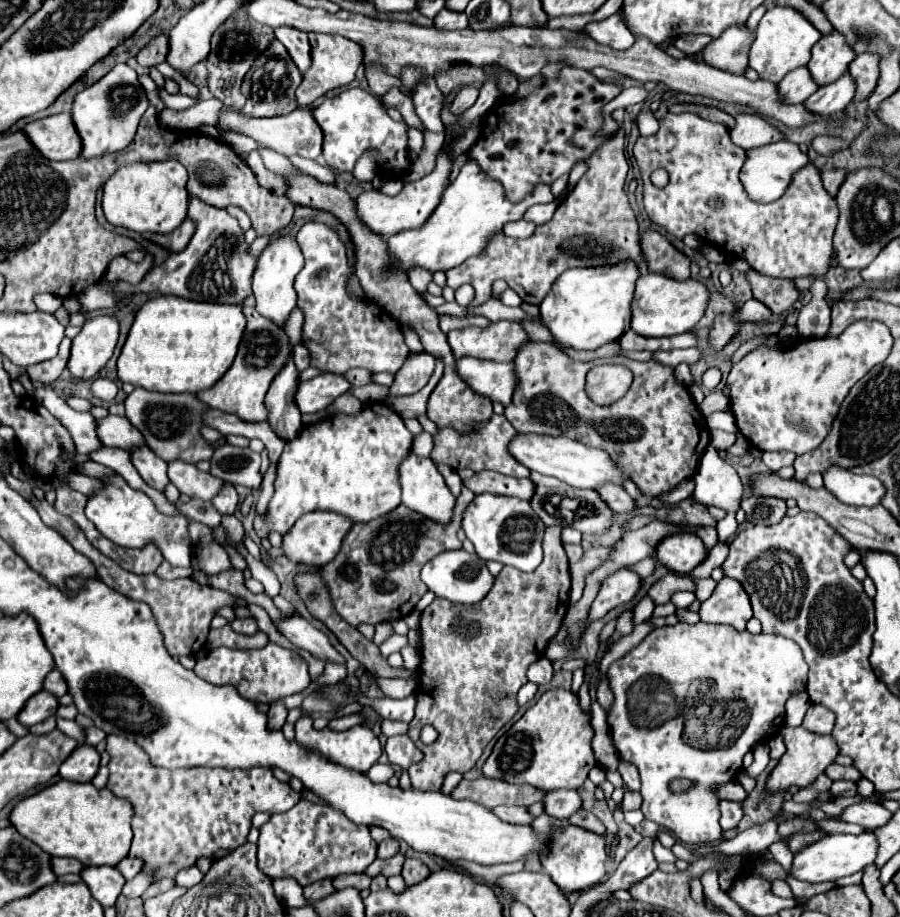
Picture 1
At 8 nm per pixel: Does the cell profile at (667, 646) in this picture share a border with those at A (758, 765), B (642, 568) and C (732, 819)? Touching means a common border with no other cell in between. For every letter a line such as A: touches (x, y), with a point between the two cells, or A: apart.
A: touches (757, 743)
B: apart
C: touches (720, 815)

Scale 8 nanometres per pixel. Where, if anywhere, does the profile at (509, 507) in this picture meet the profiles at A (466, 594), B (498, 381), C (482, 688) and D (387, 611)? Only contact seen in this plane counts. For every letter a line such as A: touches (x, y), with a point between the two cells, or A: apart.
A: touches (480, 557)
B: apart
C: touches (538, 565)
D: touches (465, 510)

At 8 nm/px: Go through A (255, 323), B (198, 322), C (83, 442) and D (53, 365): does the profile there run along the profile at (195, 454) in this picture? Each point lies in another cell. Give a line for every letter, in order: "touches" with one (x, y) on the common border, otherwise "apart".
A: touches (203, 401)
B: touches (164, 392)
C: apart
D: apart

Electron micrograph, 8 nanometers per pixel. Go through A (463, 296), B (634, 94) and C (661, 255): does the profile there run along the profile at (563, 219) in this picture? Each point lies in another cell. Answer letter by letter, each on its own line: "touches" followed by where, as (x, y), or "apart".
A: touches (473, 289)
B: touches (618, 109)
C: touches (641, 252)

